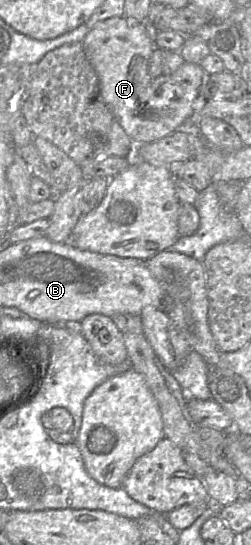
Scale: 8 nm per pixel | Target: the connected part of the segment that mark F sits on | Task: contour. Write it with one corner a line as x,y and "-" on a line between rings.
122,17
97,22
82,41
85,55
95,70
102,101
131,140
153,143
183,125
196,110
195,101
166,99
156,93
149,62
156,46
148,24

